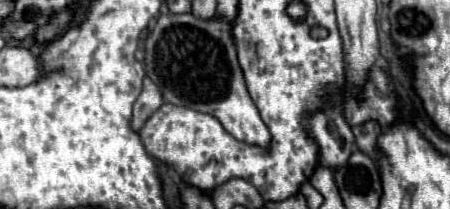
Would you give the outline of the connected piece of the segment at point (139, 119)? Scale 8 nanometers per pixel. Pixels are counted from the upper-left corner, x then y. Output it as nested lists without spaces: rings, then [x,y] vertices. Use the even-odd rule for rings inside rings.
[[[145,78],[143,82],[143,90],[139,94],[139,98],[135,100],[133,104],[133,114],[131,114],[131,128],[135,132],[141,130],[141,126],[145,124],[145,120],[163,104],[163,96],[159,92],[159,88],[149,80]]]

